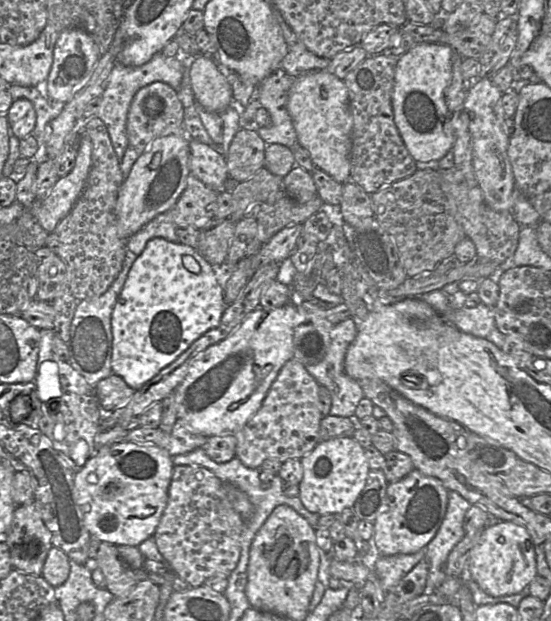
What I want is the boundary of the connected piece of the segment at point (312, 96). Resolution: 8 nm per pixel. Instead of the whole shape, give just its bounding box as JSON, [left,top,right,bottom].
[287,70,353,183]

